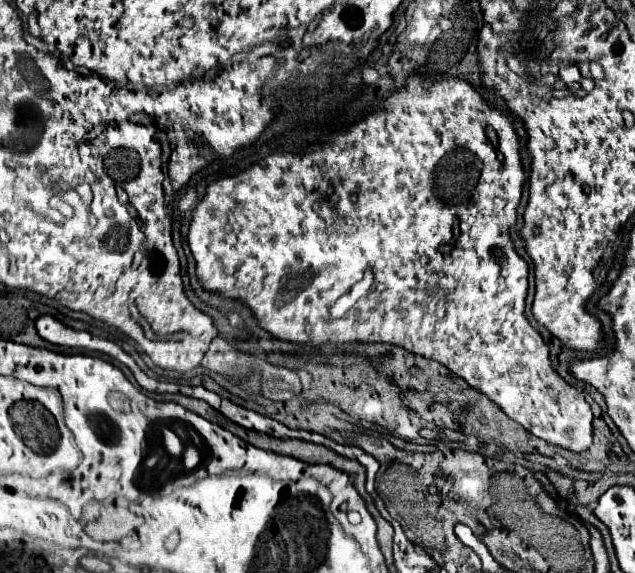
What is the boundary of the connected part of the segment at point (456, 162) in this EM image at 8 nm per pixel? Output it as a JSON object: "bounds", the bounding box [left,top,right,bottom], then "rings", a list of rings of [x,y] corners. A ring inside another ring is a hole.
{"bounds":[187,73,593,453],"rings":[[[419,73],[411,75],[401,89],[395,89],[387,99],[379,99],[377,105],[359,121],[347,127],[345,132],[331,132],[326,139],[313,145],[309,144],[307,150],[301,153],[278,151],[251,165],[245,171],[239,171],[235,175],[221,177],[217,181],[211,181],[205,187],[203,199],[197,203],[187,243],[197,263],[197,279],[201,287],[209,293],[217,293],[225,299],[235,299],[243,305],[247,305],[257,319],[259,327],[271,333],[275,339],[291,341],[291,343],[309,343],[309,345],[321,345],[321,343],[391,343],[397,347],[403,347],[415,355],[435,359],[441,365],[445,365],[449,371],[453,371],[457,377],[465,379],[473,389],[487,395],[495,405],[499,405],[507,417],[517,421],[523,429],[527,429],[531,435],[581,453],[589,449],[591,435],[593,435],[593,413],[591,407],[585,403],[583,395],[577,393],[575,387],[565,383],[551,367],[549,363],[549,349],[543,343],[537,329],[531,327],[531,323],[525,317],[525,295],[527,295],[527,263],[517,255],[513,239],[511,239],[511,227],[517,223],[517,205],[521,201],[523,183],[525,183],[525,171],[519,155],[521,143],[519,135],[513,129],[513,123],[507,115],[503,115],[497,107],[489,105],[473,87],[469,81],[461,77],[449,77],[449,79],[433,79],[433,77],[421,77]],[[323,197],[329,197],[329,201],[323,201]],[[371,269],[375,275],[383,273],[383,291],[375,291],[363,301],[355,305],[351,315],[347,319],[331,319],[329,307],[347,293],[355,285],[355,281],[361,281],[365,271]]]}

